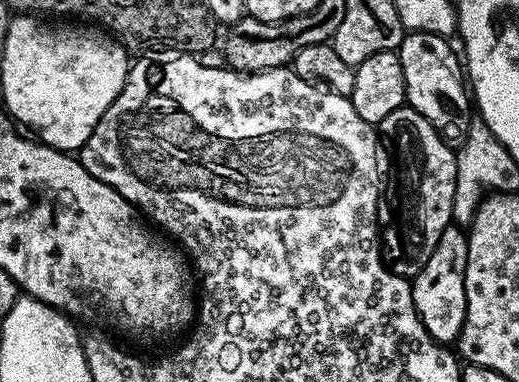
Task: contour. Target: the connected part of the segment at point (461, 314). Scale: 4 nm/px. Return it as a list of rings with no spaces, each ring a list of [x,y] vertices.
[[[450,226],[442,230],[442,238],[436,240],[430,262],[411,281],[412,297],[422,326],[440,344],[452,346],[460,339],[460,331],[466,318],[466,286],[464,271],[468,261],[468,238],[465,229]]]

